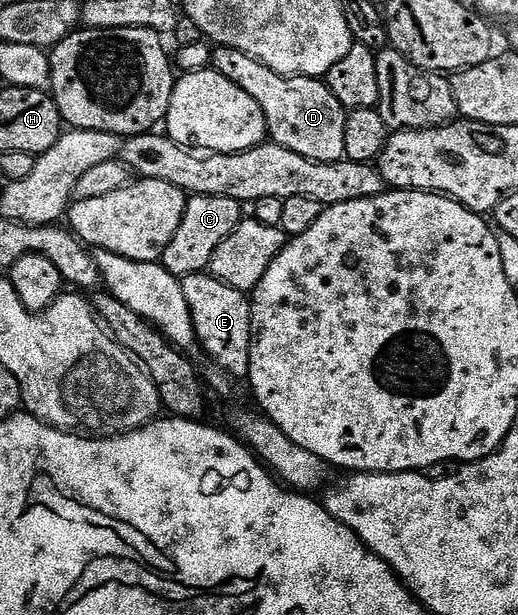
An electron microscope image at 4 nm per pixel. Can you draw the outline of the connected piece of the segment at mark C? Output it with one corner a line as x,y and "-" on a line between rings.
194,195
188,199
188,204
182,217
182,225
178,225
178,233
166,245
164,268
177,277
199,275
208,271
210,261
214,257
214,249
234,233
242,218
242,204
230,197
210,197
209,195

